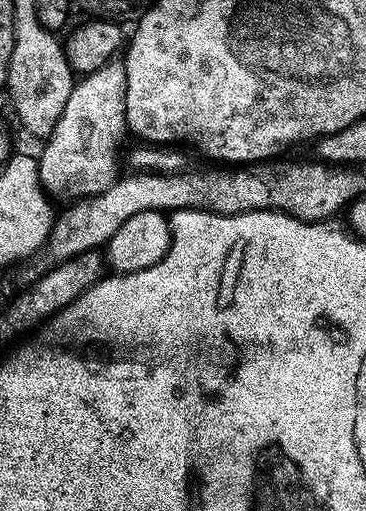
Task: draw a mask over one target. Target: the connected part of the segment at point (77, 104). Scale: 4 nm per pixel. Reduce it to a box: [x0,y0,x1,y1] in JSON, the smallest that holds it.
[37,60,128,200]

